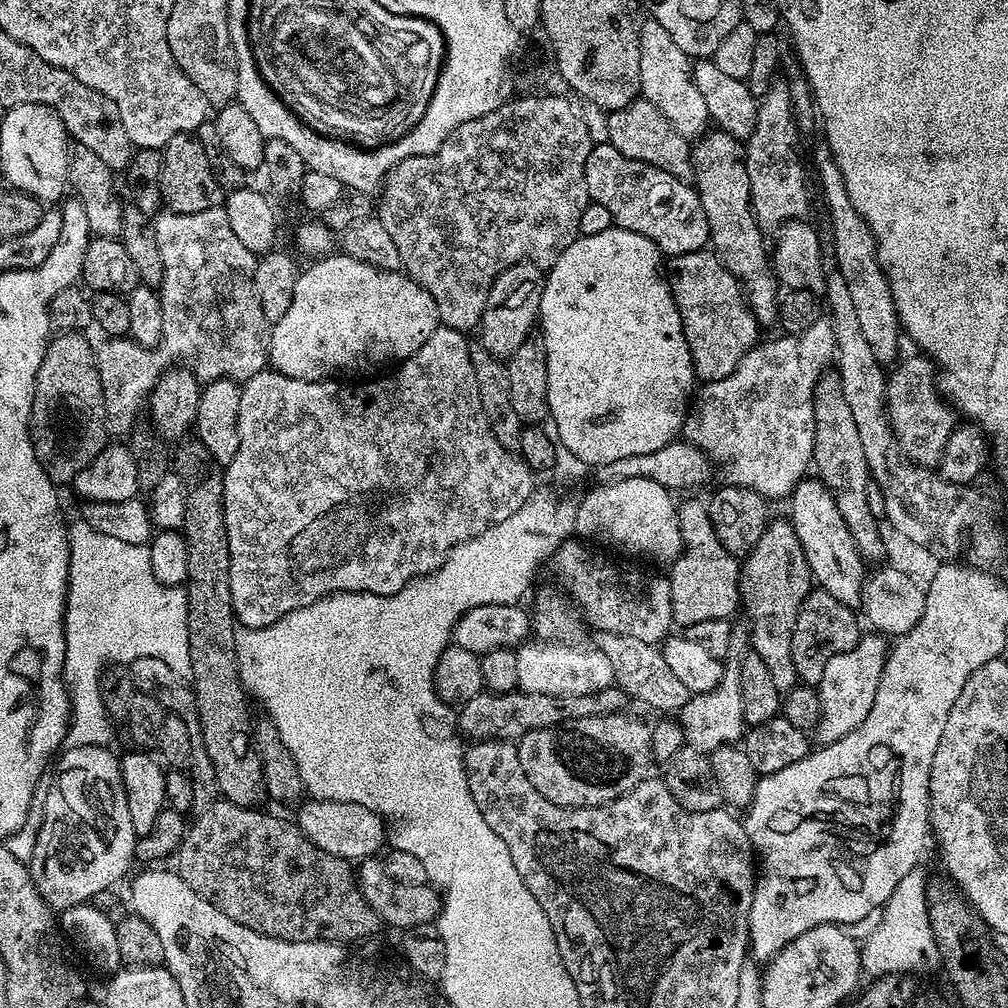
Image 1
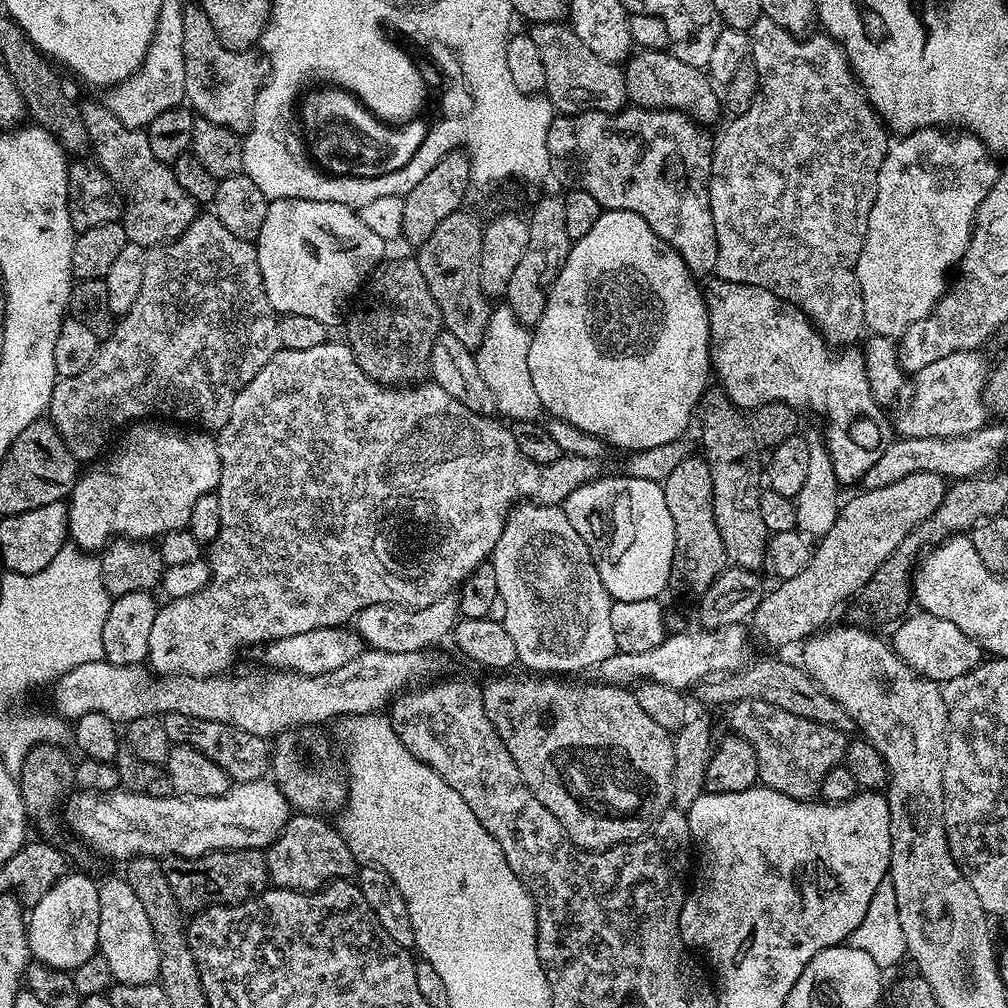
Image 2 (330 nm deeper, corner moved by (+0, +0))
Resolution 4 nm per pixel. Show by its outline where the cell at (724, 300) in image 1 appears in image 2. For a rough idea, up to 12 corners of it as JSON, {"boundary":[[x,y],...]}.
{"boundary":[[719,278],[708,358],[741,410],[809,408],[841,486],[894,439],[863,351]]}

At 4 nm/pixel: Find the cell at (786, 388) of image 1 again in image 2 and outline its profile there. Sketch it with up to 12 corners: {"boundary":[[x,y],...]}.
{"boundary":[[977,136],[889,139],[864,322],[929,316],[1000,176]]}

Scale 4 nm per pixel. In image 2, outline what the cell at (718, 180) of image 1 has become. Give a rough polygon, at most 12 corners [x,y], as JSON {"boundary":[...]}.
{"boundary":[[633,51],[622,68],[629,101],[709,126],[722,96],[671,51]]}

